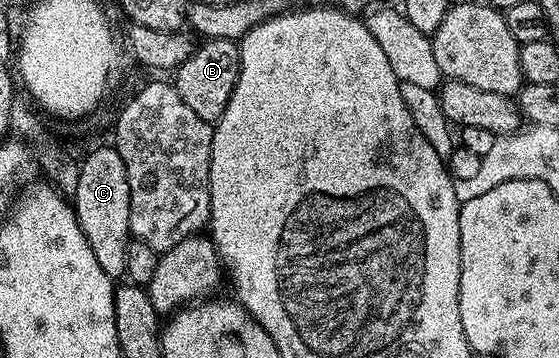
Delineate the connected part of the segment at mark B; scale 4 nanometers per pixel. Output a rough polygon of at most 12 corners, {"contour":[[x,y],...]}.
{"contour":[[205,39],[171,77],[179,99],[216,123],[241,70],[241,46]]}

